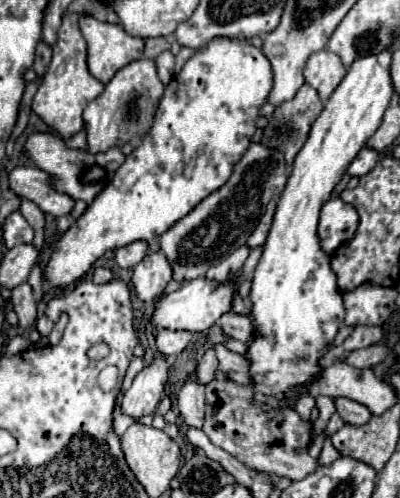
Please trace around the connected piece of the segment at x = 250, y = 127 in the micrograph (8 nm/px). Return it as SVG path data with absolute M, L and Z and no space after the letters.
M217 37L203 51L197 51L185 63L181 73L165 87L155 113L155 123L143 137L141 145L125 159L109 185L95 197L75 225L69 227L57 241L43 271L45 281L51 287L67 287L79 281L107 249L119 249L133 241L151 241L153 237L165 233L175 221L185 217L201 199L219 189L229 179L233 165L249 147L251 135L255 133L257 111L265 103L271 87L271 65L261 49L249 43Z

